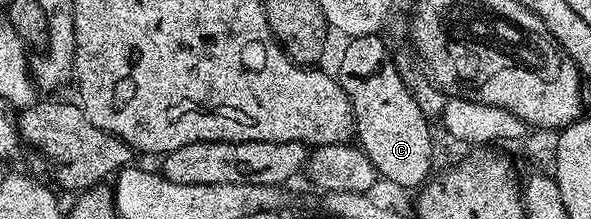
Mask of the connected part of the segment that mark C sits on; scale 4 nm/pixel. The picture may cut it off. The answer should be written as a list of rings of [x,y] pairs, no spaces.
[[[382,35],[353,36],[346,47],[345,58],[342,59],[340,72],[337,75],[341,89],[348,95],[352,103],[352,112],[355,115],[355,133],[358,147],[369,158],[369,162],[375,167],[375,171],[384,180],[387,179],[392,185],[397,182],[411,184],[421,178],[428,178],[431,172],[431,128],[427,116],[421,114],[421,106],[413,102],[413,94],[401,82],[401,74],[397,74],[397,66],[392,53],[387,52],[383,45]]]

